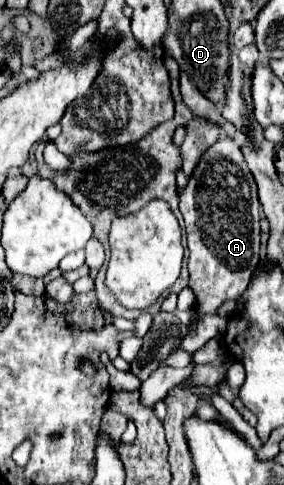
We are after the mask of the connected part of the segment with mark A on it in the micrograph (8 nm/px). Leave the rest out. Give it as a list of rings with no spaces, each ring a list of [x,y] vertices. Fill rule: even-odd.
[[[221,136],[201,154],[187,186],[179,194],[179,210],[185,218],[191,252],[189,288],[195,294],[195,308],[189,330],[195,332],[203,314],[217,314],[225,300],[237,300],[247,290],[261,262],[257,184],[233,138]]]

